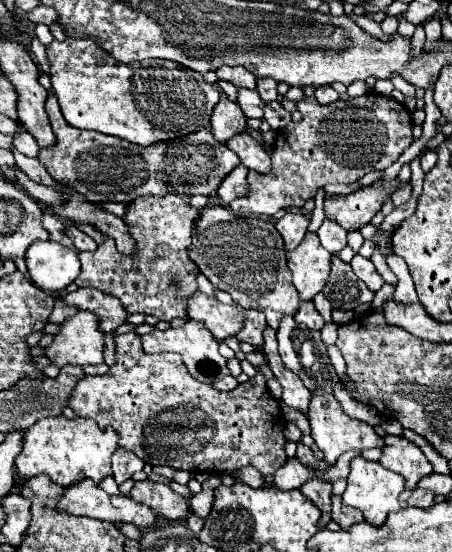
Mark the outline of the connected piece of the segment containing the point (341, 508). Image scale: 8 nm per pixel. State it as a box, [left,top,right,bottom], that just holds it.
[330,495,364,529]

